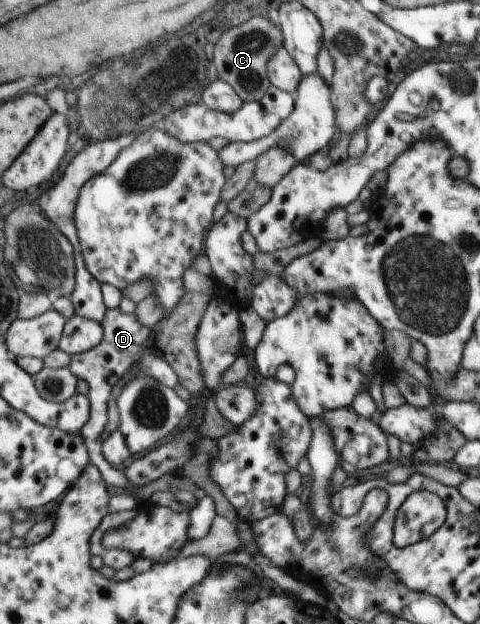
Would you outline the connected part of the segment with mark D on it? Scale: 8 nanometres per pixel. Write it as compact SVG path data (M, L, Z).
M120 308L106 309L106 316L104 320L100 320L99 324L100 328L102 328L100 344L91 348L88 352L70 355L70 362L67 366L67 369L78 380L84 380L88 384L86 396L89 399L89 420L85 423L85 426L82 426L79 433L84 439L86 450L89 451L90 462L100 471L105 484L116 486L116 488L124 488L130 494L136 494L140 490L136 486L132 486L130 482L126 482L124 471L113 468L103 459L100 434L105 430L107 421L106 402L108 402L113 385L128 370L131 370L131 367L138 362L141 355L147 350L153 330L146 326L140 326L133 313L120 312Z

